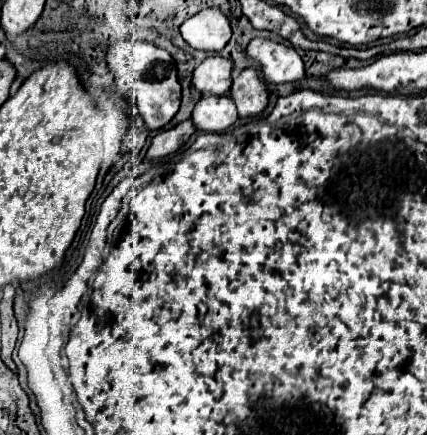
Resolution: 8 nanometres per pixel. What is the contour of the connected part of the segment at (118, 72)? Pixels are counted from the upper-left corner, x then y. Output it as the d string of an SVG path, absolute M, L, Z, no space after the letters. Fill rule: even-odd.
M123 40L107 48L105 60L111 74L115 76L113 90L121 96L129 96L139 106L141 118L149 130L159 130L171 122L179 110L181 86L177 80L175 62L167 50L141 40Z

